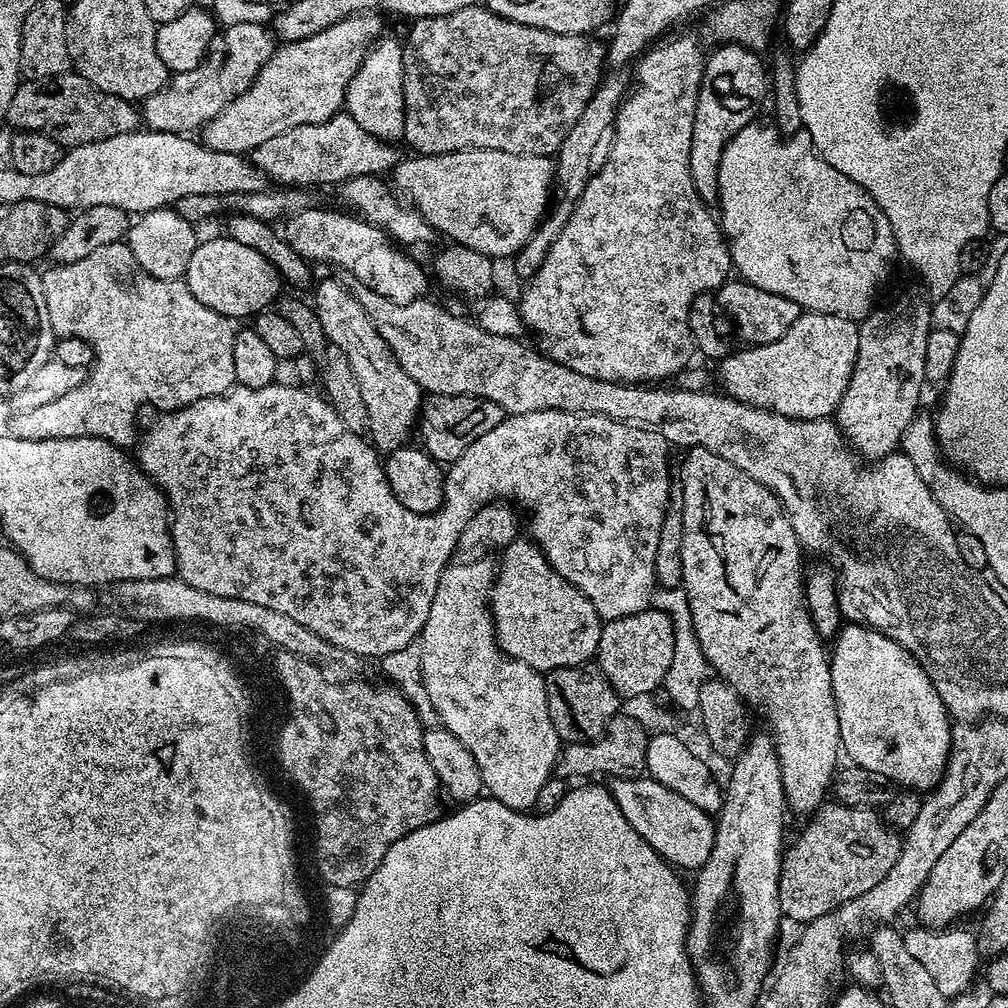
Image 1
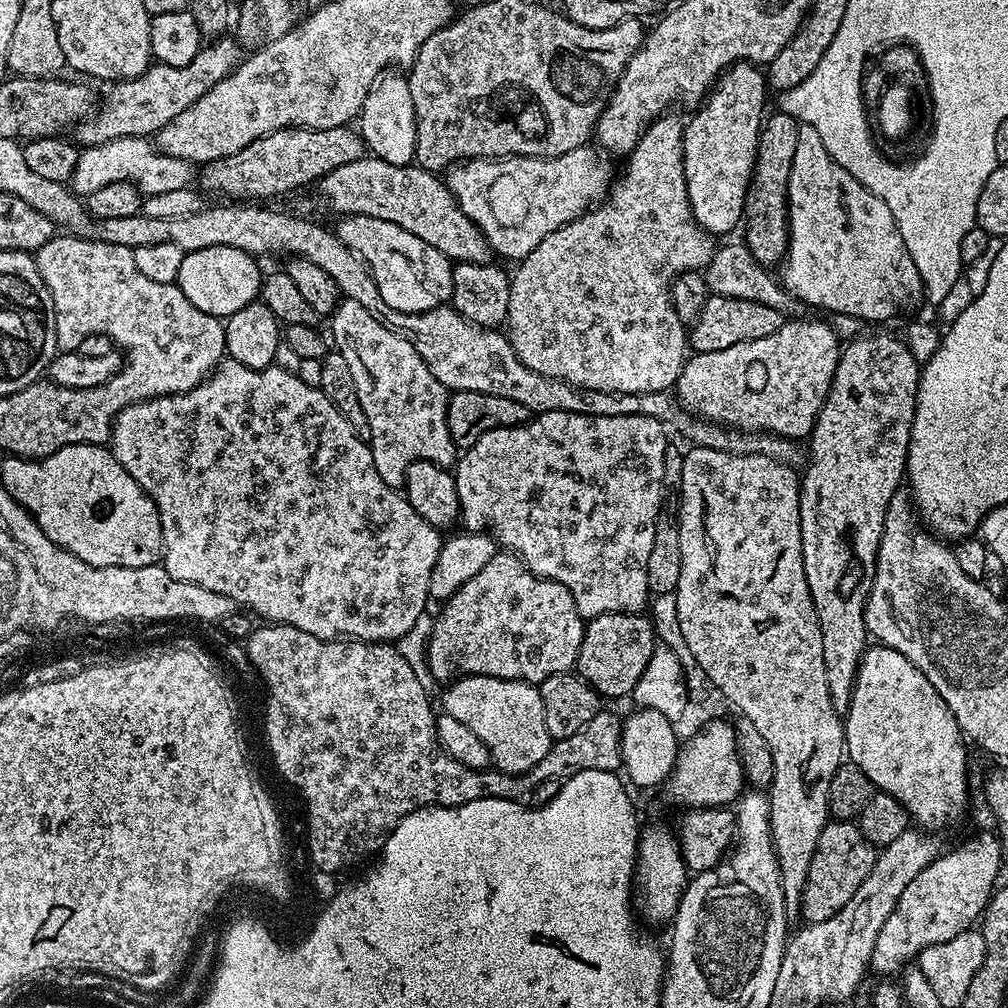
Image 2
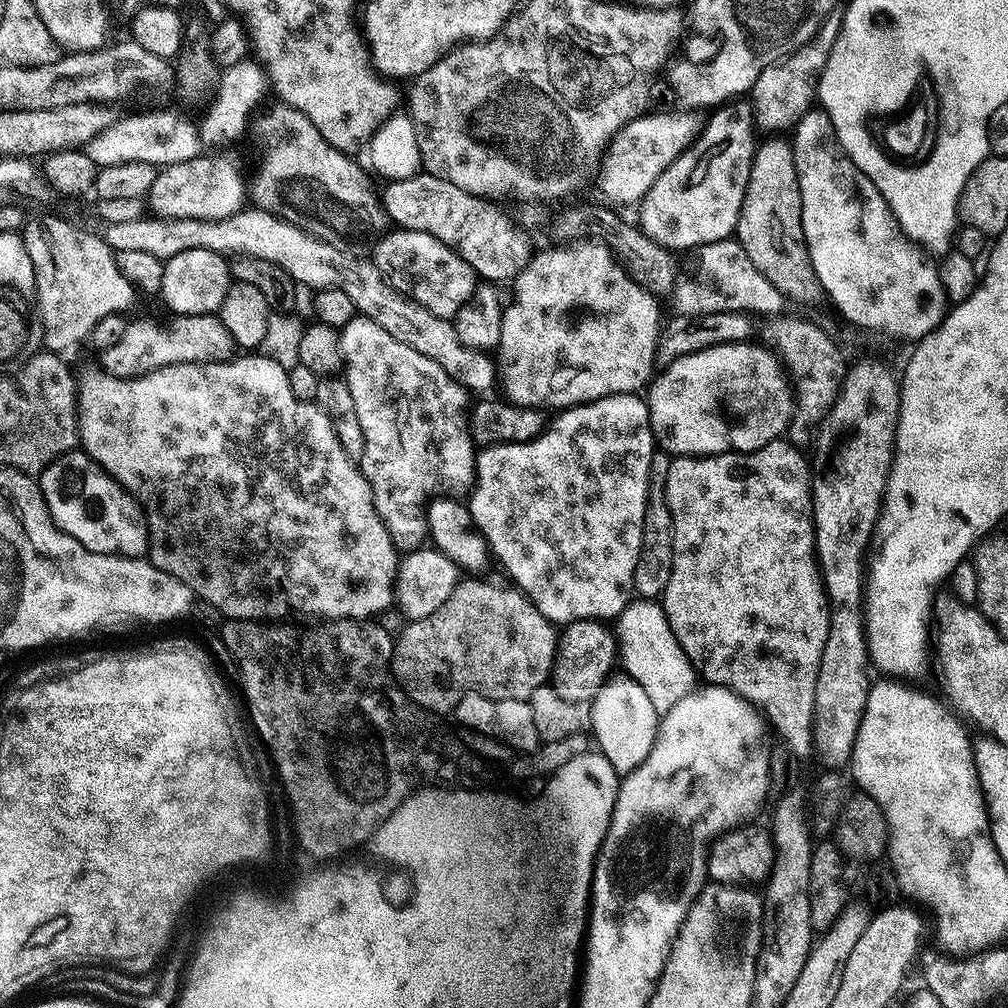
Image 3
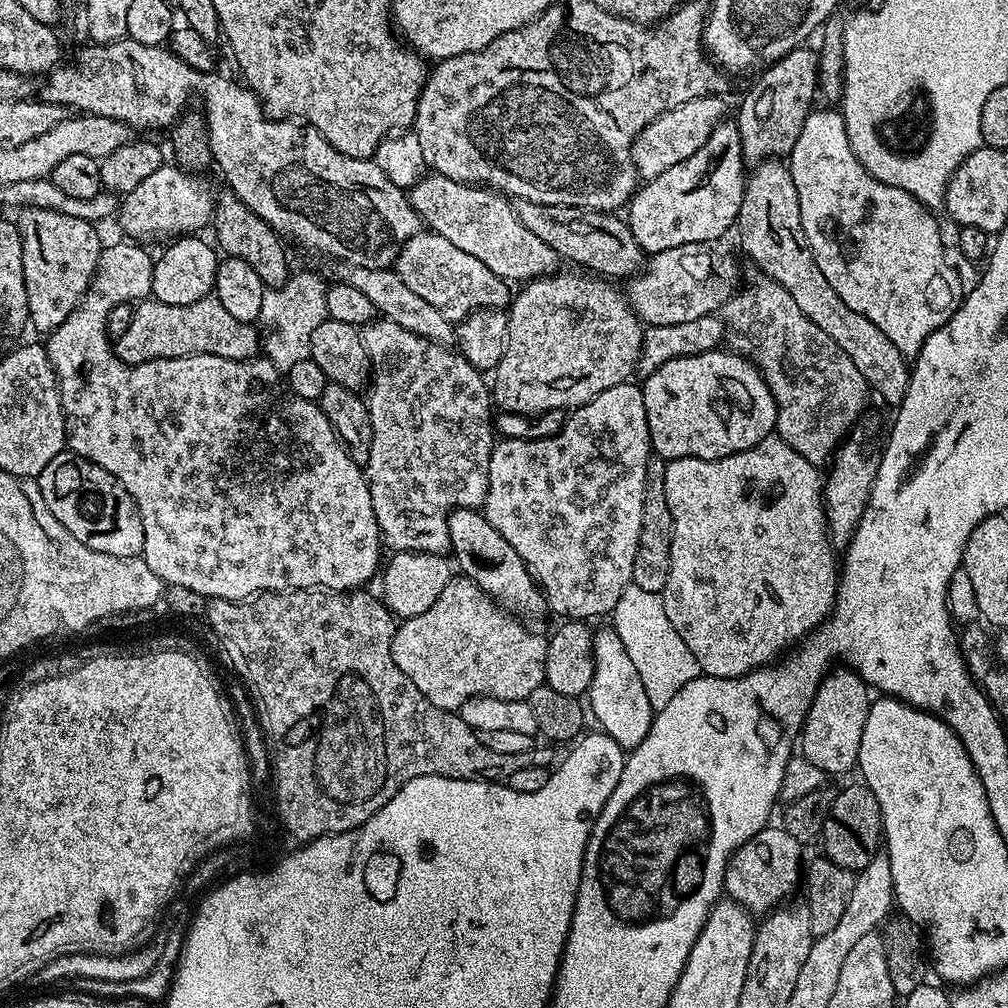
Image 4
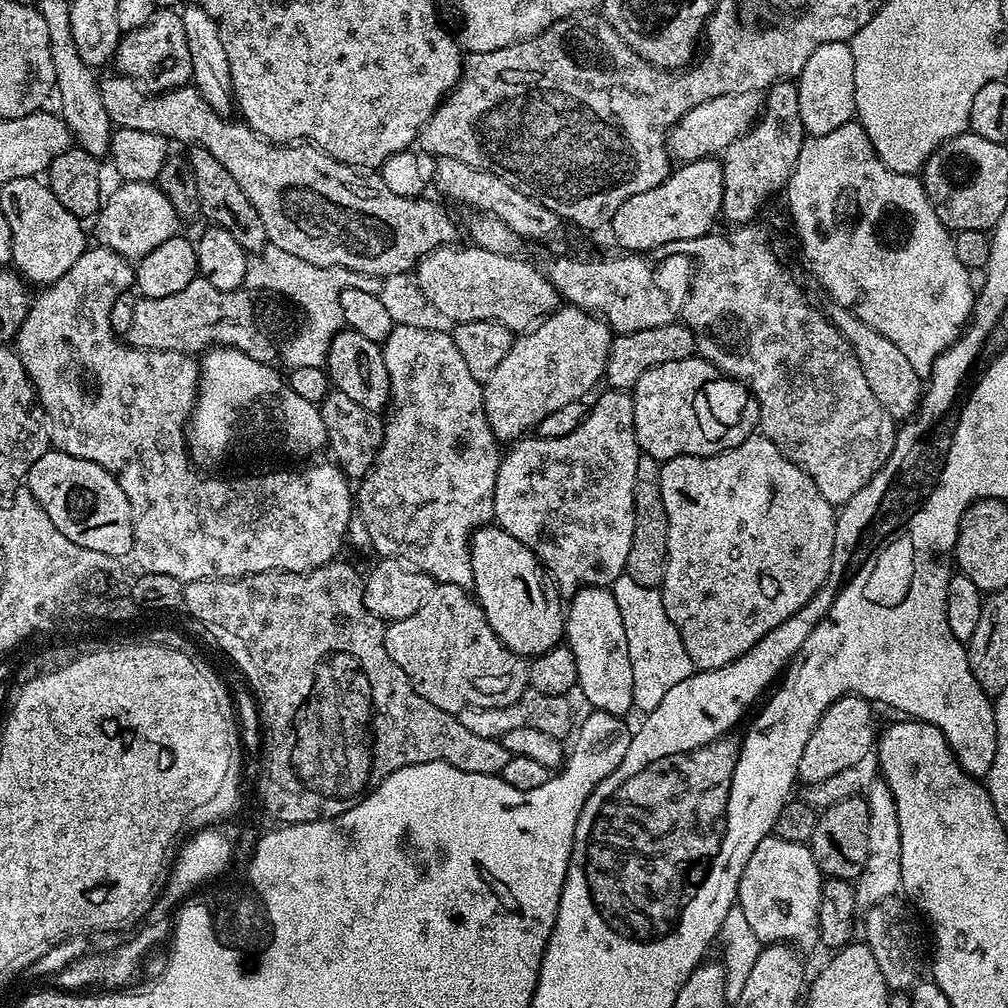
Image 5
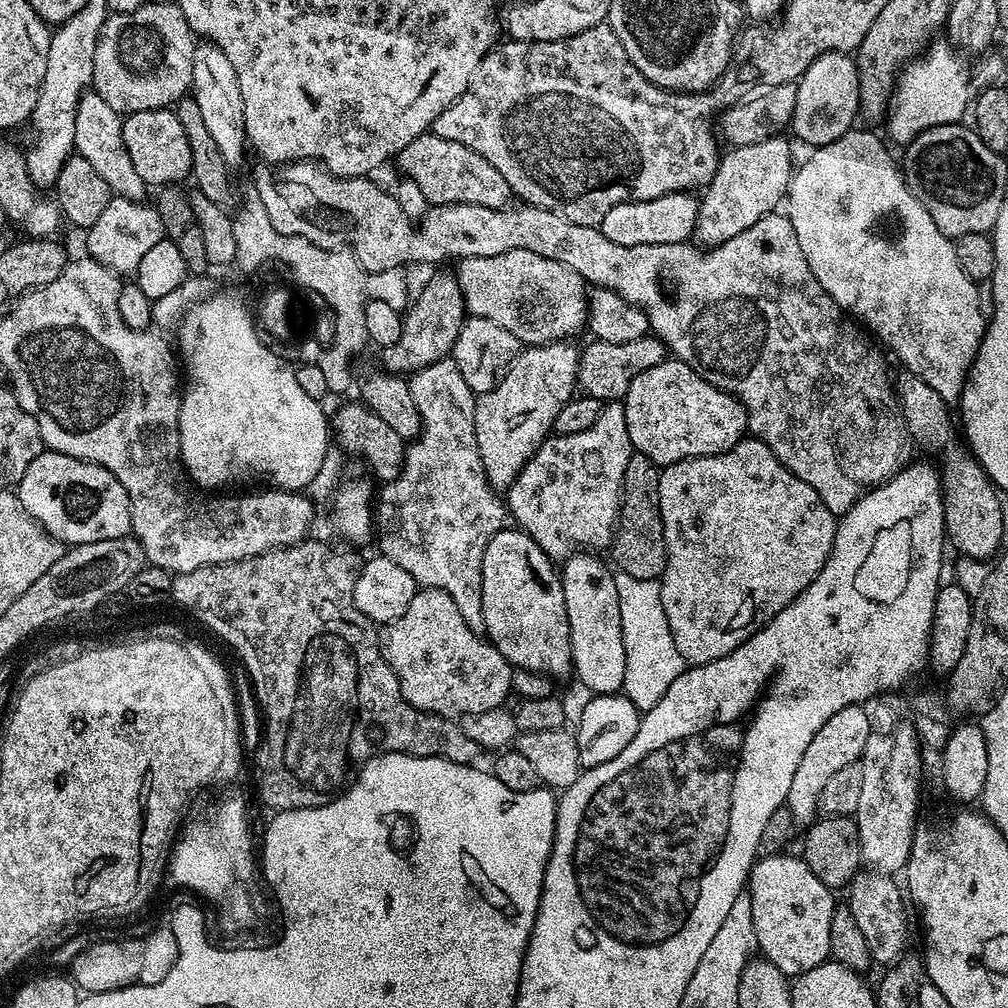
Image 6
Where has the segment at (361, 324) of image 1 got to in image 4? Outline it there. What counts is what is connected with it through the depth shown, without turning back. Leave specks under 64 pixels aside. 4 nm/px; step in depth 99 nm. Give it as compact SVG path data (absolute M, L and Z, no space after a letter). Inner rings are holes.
M377 318L363 329L362 335L370 365L370 387L367 389L369 392L366 392L366 403L372 423L372 445L368 455L366 475L370 490L370 502L374 506L374 518L380 527L380 539L387 547L388 544L392 547L393 553L409 551L443 556L452 547L448 515L456 508L479 509L488 493L490 458L494 447L494 439L492 440L492 436L494 437L494 401L490 395L489 385L480 369L470 366L470 362L465 356L460 355L459 351L453 350L451 347L449 347L450 349L443 348L442 345L435 344L437 342L435 339L406 330L392 320Z

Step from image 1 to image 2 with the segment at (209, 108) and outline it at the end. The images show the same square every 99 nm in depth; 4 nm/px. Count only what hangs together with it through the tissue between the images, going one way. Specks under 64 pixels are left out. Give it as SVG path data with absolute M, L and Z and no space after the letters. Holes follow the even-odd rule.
M236 38L213 39L190 62L190 66L166 66L159 62L153 63L141 76L132 80L121 80L111 85L112 93L108 101L101 103L92 115L80 121L74 129L74 140L84 148L108 143L114 139L130 138L131 136L155 137L182 110L190 110L202 94L206 94L222 78L231 74L242 61L242 45Z

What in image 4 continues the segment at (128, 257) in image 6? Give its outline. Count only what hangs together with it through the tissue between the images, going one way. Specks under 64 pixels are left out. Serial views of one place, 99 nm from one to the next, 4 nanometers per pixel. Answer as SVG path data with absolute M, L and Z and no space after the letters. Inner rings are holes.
M172 162L161 164L154 174L134 186L134 190L123 193L119 201L118 221L125 237L168 236L176 238L181 234L196 234L199 228L209 227L214 216L214 191L200 176L191 176L191 171Z

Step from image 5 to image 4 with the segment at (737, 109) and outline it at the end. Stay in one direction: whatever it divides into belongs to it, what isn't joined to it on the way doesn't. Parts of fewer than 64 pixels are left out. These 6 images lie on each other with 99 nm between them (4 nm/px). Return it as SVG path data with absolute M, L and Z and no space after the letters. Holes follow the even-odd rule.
M720 94L690 98L690 102L682 102L682 106L666 110L658 118L654 118L654 122L647 124L632 143L632 161L637 177L647 182L658 178L658 174L666 174L670 166L686 162L686 158L700 149L706 138L710 138L712 131L725 119L724 99Z

